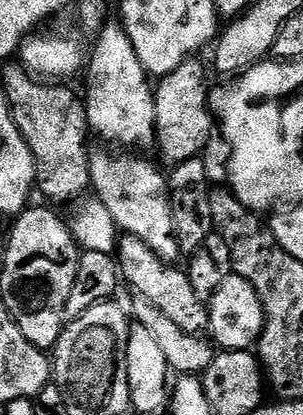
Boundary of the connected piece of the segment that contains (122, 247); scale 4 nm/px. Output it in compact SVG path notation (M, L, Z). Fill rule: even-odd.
M124 235L118 243L118 275L136 290L135 294L141 299L150 301L178 329L182 329L188 335L199 335L208 331L208 304L198 293L194 293L194 285L190 285L187 270L169 265L146 241L142 241L133 235Z

